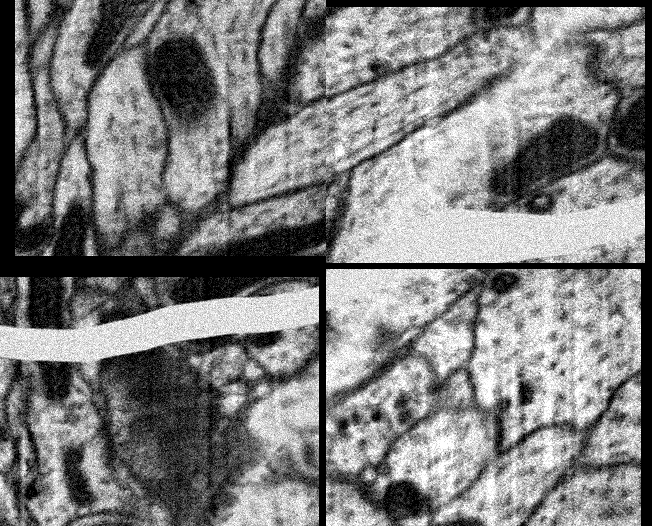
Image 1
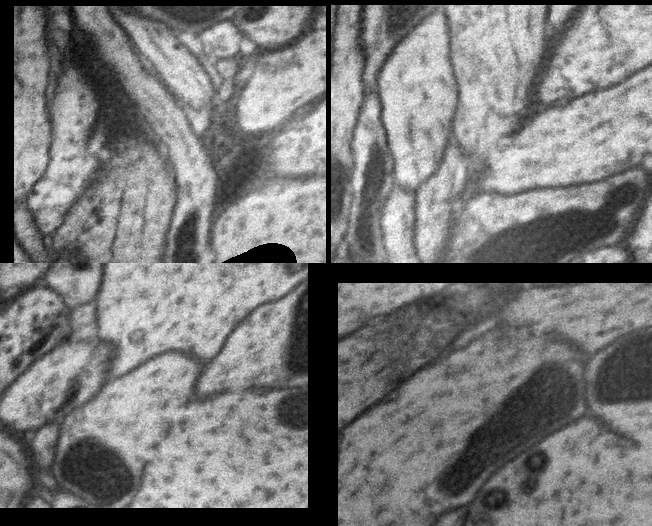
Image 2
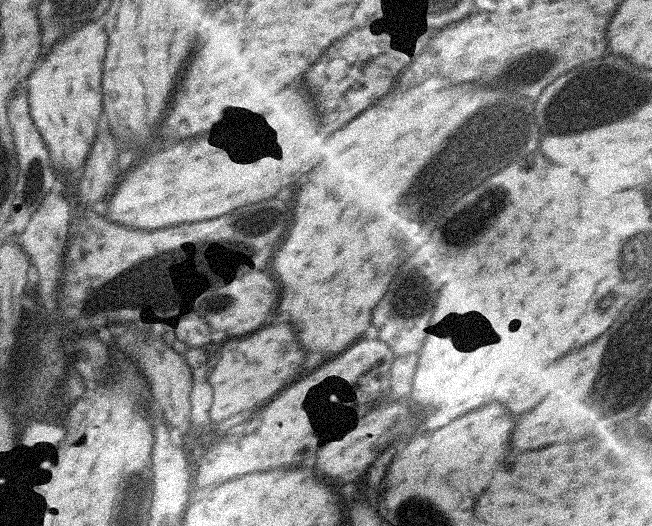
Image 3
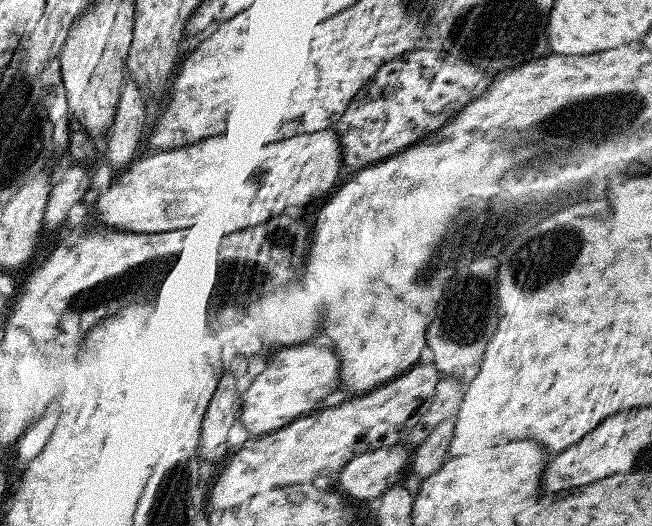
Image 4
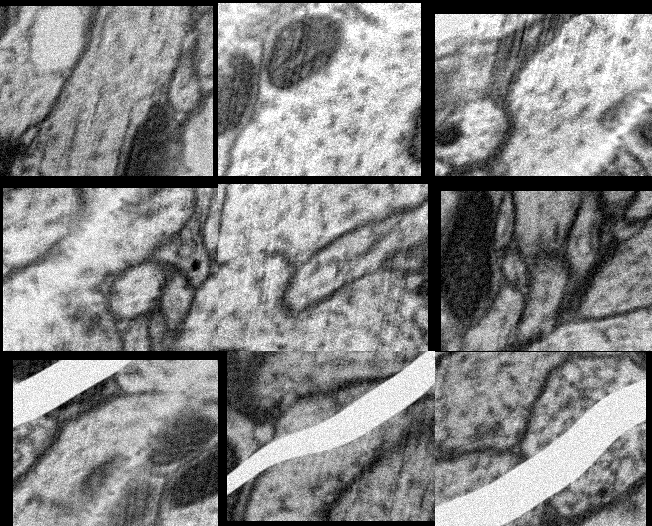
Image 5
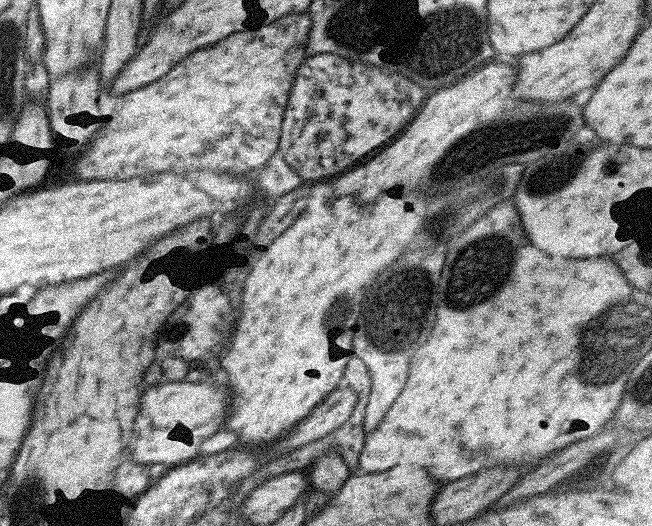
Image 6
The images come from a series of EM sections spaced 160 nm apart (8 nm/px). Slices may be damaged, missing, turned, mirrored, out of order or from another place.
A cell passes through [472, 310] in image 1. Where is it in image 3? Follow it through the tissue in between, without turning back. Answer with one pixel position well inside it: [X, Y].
[403, 320]

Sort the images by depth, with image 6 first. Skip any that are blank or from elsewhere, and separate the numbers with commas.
6, 5, 4, 3, 2, 1

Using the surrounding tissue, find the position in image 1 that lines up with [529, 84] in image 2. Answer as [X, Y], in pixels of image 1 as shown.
[235, 101]

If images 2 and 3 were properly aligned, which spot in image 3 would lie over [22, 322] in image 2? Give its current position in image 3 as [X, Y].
[357, 368]

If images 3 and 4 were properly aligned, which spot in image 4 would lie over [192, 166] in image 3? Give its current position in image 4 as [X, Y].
[214, 167]

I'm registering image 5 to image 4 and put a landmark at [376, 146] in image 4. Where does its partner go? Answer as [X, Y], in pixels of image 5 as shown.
[600, 491]

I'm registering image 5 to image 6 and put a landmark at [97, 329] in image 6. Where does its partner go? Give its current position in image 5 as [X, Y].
[368, 474]

